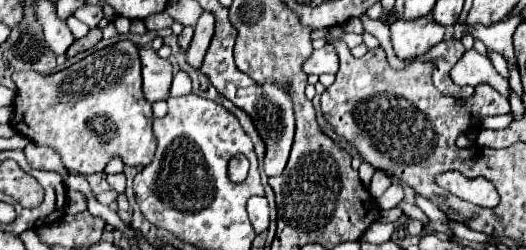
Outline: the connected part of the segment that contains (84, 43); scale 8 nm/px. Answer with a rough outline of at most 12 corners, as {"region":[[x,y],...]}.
{"region":[[100,27],[90,29],[86,37],[72,43],[66,57],[92,49],[102,39]]}

